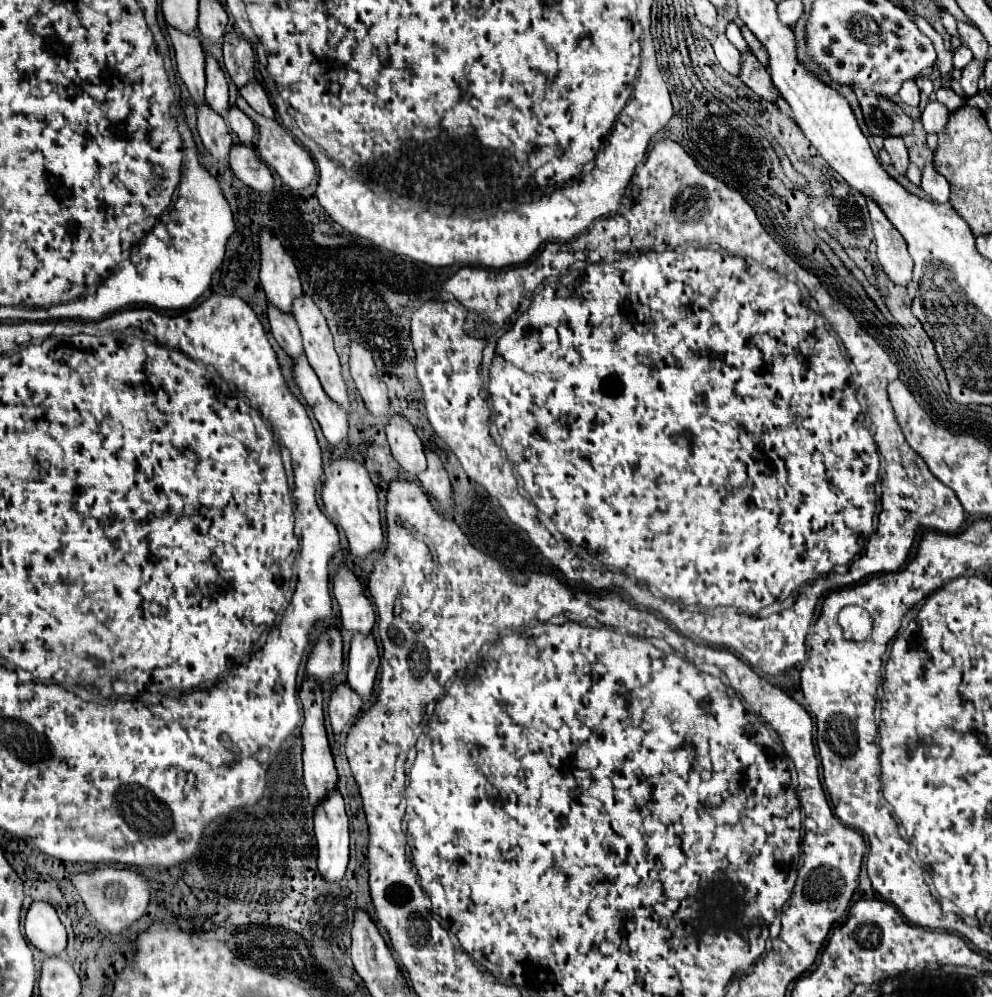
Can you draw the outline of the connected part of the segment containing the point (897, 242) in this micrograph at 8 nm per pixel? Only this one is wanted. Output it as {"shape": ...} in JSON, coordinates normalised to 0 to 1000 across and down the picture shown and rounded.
{"shape":[[[874,200],[876,216],[880,224],[880,234],[884,242],[884,260],[892,272],[892,276],[908,286],[914,288],[918,284],[918,258],[914,254],[912,240],[906,236],[906,232],[898,226],[898,222],[892,218],[892,214],[886,210],[886,206],[878,200]]]}

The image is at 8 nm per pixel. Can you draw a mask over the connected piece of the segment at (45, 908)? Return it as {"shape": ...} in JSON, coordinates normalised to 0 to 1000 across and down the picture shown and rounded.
{"shape":[[[35,904],[25,922],[27,942],[45,958],[59,958],[68,950],[68,936],[55,912],[45,904]]]}

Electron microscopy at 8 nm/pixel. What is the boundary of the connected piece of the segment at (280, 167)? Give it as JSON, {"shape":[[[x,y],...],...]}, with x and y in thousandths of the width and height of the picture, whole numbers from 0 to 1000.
{"shape":[[[243,97],[239,99],[237,105],[239,105],[245,113],[249,113],[257,123],[261,123],[261,145],[259,145],[259,151],[261,151],[261,157],[265,159],[265,163],[267,163],[269,168],[273,168],[273,170],[283,178],[283,182],[285,182],[287,186],[291,186],[293,190],[309,190],[311,184],[314,184],[314,182],[318,180],[318,176],[320,176],[318,163],[316,163],[311,151],[309,151],[305,145],[301,145],[301,143],[293,137],[293,133],[291,133],[287,127],[283,127],[277,119],[261,119],[261,115],[257,115],[257,111],[253,111],[253,107],[251,107]]]}

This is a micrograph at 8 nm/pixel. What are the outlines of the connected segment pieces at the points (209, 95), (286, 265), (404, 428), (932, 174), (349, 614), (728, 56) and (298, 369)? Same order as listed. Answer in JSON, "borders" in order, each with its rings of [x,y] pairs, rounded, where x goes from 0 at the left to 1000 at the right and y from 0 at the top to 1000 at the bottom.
{"borders":[[[[209,55],[207,73],[209,73],[209,89],[207,89],[209,105],[211,105],[217,113],[227,115],[229,109],[231,109],[229,79],[227,79],[227,73],[223,71],[223,67],[219,65],[219,61],[217,61],[213,55]]],[[[265,232],[261,238],[263,250],[263,286],[267,290],[271,306],[281,312],[295,316],[295,304],[299,298],[305,298],[303,282],[295,260],[287,254],[281,240],[271,232]]],[[[394,418],[390,424],[390,440],[394,456],[404,470],[408,470],[412,476],[424,476],[430,470],[426,444],[410,420]]],[[[934,163],[932,170],[930,170],[928,190],[934,194],[934,198],[936,198],[939,202],[943,202],[943,204],[947,204],[947,206],[951,206],[951,204],[957,202],[957,192],[959,192],[959,188],[957,188],[955,180],[953,180],[951,176],[947,176],[939,163]]],[[[344,569],[338,577],[336,597],[344,611],[346,631],[352,633],[354,637],[360,637],[360,635],[372,637],[378,625],[378,613],[372,601],[368,599],[364,585],[348,569]]],[[[725,33],[719,41],[719,51],[727,67],[739,75],[745,75],[745,51],[735,43],[731,33]]],[[[307,358],[299,360],[295,370],[297,370],[297,382],[303,388],[303,394],[311,404],[318,420],[322,422],[330,444],[340,448],[344,442],[350,440],[350,432],[352,432],[348,412],[328,396],[318,372],[314,370]]]]}

